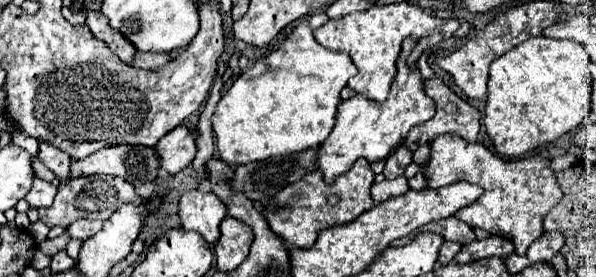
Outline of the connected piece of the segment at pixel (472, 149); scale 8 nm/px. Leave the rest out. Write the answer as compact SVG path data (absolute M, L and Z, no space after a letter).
M437 135L429 147L429 161L423 167L427 189L451 185L457 181L457 177L465 177L465 181L471 181L483 189L483 195L477 199L477 203L455 213L457 219L465 221L469 227L481 227L491 235L509 239L519 255L523 255L523 251L527 251L529 245L541 237L541 221L563 195L551 169L551 159L533 155L505 161L493 155L482 143L467 143L457 135Z

